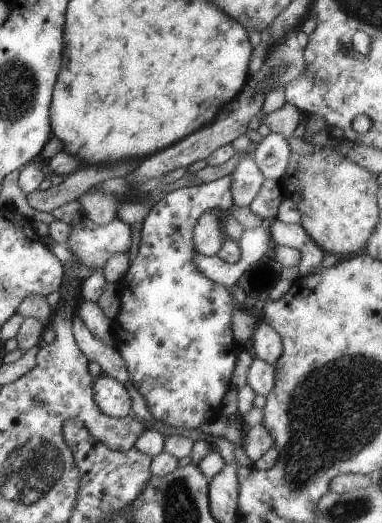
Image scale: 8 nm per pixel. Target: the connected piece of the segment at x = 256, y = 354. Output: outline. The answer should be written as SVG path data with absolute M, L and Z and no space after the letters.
M259 321L256 324L250 340L248 348L254 358L274 365L278 357L282 355L280 335L264 322Z

